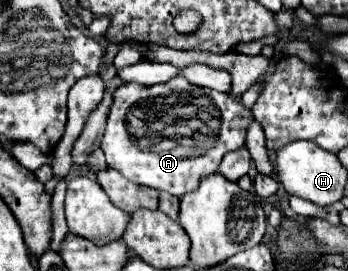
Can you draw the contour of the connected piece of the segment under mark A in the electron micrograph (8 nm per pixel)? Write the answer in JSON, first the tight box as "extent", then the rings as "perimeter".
{"extent":[100,77,254,197],"perimeter":[[[174,77],[152,87],[122,83],[112,95],[114,101],[100,145],[108,167],[120,171],[128,181],[176,197],[184,197],[204,177],[216,173],[226,153],[242,149],[248,125],[254,121],[252,111],[242,105],[240,97],[196,87],[184,77]]]}

